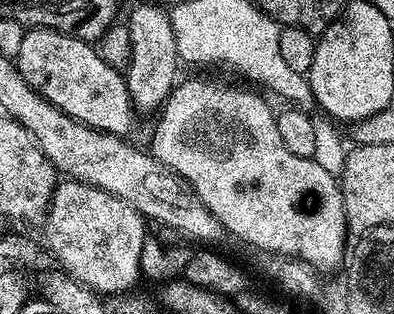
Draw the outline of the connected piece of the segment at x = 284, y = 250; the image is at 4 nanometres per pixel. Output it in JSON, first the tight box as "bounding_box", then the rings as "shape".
{"bounding_box":[150,80,350,270],"shape":[[[184,80],[177,83],[175,90],[168,95],[168,100],[164,107],[160,109],[155,117],[156,129],[152,132],[152,145],[150,151],[152,157],[158,162],[162,162],[167,168],[175,170],[179,176],[184,179],[184,183],[196,193],[196,197],[205,204],[222,222],[225,233],[229,237],[237,236],[244,244],[253,244],[256,248],[261,248],[268,254],[279,254],[282,256],[294,256],[298,260],[305,260],[317,270],[324,268],[336,268],[340,263],[343,265],[346,260],[346,248],[344,252],[344,239],[350,236],[346,214],[344,213],[344,190],[339,179],[332,177],[332,172],[328,168],[323,168],[319,164],[319,159],[302,158],[298,154],[290,154],[282,142],[282,134],[278,134],[278,122],[276,121],[277,113],[272,112],[272,108],[256,92],[251,92],[248,88],[235,88],[232,84],[215,84],[212,80]]]}

